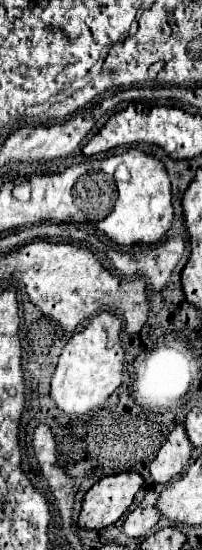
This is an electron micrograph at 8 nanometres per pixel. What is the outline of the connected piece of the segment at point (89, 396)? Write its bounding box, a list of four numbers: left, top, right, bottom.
[51,312,123,414]

